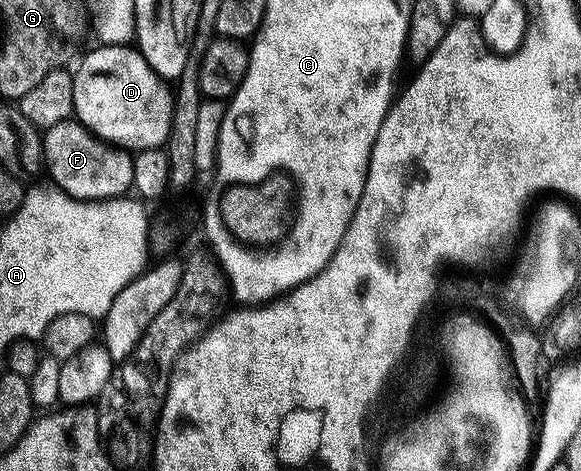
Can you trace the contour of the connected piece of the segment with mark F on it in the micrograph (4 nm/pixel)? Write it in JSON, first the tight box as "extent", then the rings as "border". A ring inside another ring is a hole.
{"extent":[42,121,134,201],"border":[[[62,121],[48,129],[43,136],[42,144],[42,161],[44,169],[46,165],[46,169],[53,179],[51,182],[75,201],[107,201],[125,196],[133,188],[134,163],[131,156],[125,150],[102,142],[76,121]]]}

